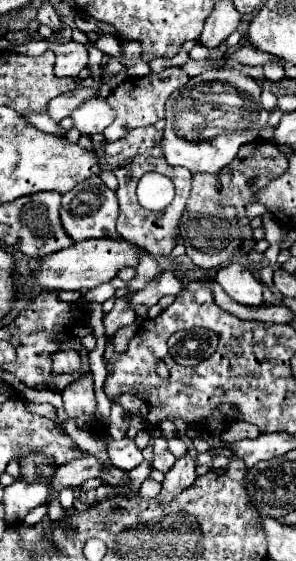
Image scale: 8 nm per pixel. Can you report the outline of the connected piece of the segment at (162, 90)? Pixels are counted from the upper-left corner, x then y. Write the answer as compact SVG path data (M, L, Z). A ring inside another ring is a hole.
M168 67L160 73L152 73L148 77L142 77L142 79L126 79L120 87L116 87L110 95L108 95L108 105L114 107L118 111L118 117L114 119L114 123L104 131L104 137L106 141L118 141L124 137L124 133L128 129L134 129L134 127L148 127L148 125L154 125L156 121L164 119L164 105L166 105L166 99L180 87L184 87L188 81L188 75L178 69L178 67Z

